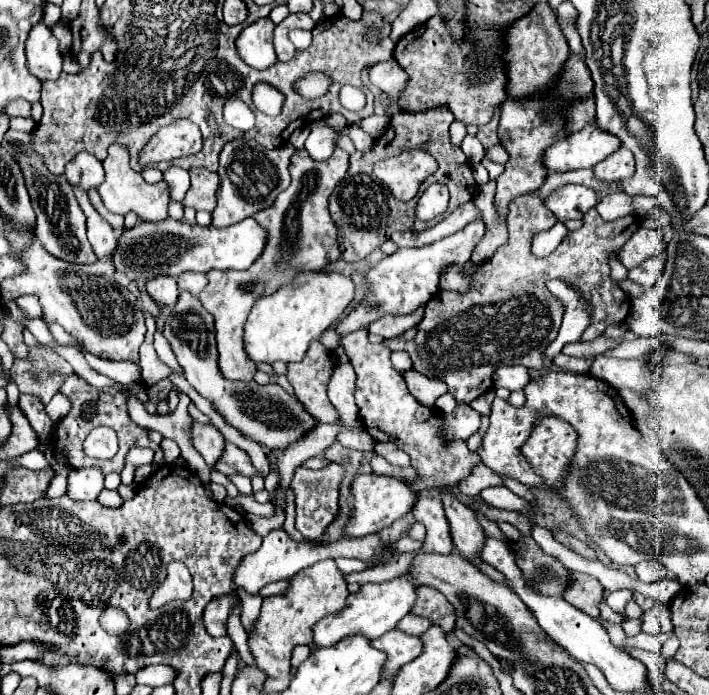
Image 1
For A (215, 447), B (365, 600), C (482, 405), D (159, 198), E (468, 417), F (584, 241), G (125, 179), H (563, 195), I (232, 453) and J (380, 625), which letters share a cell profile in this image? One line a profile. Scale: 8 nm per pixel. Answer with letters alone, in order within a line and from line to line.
A
B J
C
D G
E
F
H
I

